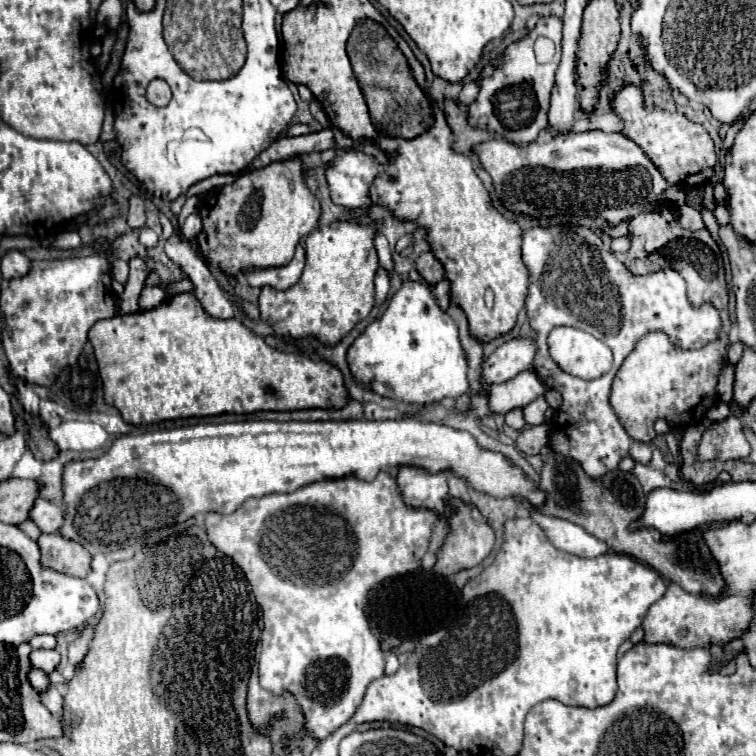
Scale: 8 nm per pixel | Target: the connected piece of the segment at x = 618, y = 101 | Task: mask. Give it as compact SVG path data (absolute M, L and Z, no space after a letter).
M636 86L622 88L620 94L614 98L612 106L616 108L616 114L624 120L622 134L636 140L636 144L640 144L640 148L648 154L648 158L656 164L656 168L660 168L668 184L674 186L678 182L692 182L696 176L698 182L710 180L716 164L716 152L714 152L714 142L710 134L704 130L704 126L690 122L680 112L666 112L666 110L646 112L642 102L644 98L640 96L640 88Z

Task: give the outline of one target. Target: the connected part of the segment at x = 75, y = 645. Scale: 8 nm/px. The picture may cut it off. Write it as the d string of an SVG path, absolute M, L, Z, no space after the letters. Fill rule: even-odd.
M82 630L80 638L78 638L78 640L74 640L74 642L70 644L70 648L68 648L70 664L72 664L76 670L78 670L78 666L82 664L82 660L84 660L84 656L86 656L86 652L88 652L90 636L92 636L92 632L90 632L90 630Z

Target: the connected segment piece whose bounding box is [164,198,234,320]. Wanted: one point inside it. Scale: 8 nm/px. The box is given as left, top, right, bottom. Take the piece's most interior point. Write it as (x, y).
(208, 293)

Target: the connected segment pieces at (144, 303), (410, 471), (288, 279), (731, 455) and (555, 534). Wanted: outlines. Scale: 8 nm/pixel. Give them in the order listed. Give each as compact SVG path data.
M144 286L140 294L140 310L152 310L164 302L164 290L160 286Z
M402 466L396 474L398 490L410 508L428 508L434 512L442 512L446 506L448 484L446 472L430 474L414 466Z
M302 246L296 248L294 258L280 268L266 268L266 270L256 270L256 272L246 272L246 278L250 282L250 286L270 286L276 290L288 290L290 286L294 286L304 270L304 260L306 260L306 252Z
M736 416L712 424L698 446L698 460L744 460L748 454L750 444Z
M530 510L528 512L536 524L544 530L546 538L560 550L576 554L576 556L600 556L608 552L608 546L600 540L596 540L592 534L588 534L582 526L572 524L568 520L562 518L552 518L546 514L540 514L538 510Z

